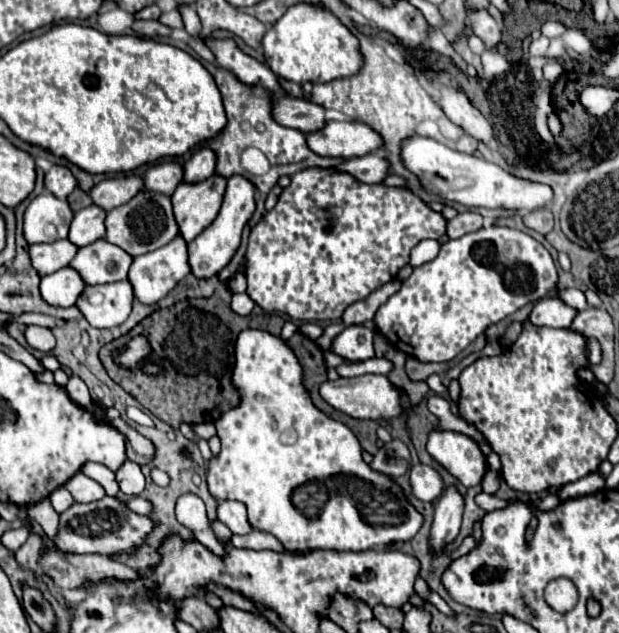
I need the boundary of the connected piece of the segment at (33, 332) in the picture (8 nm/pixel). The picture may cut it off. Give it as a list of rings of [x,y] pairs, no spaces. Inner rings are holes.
[[[28,326],[26,330],[26,340],[32,348],[40,350],[40,352],[48,352],[50,348],[54,348],[54,336],[50,332],[50,328],[42,328],[42,326]]]

